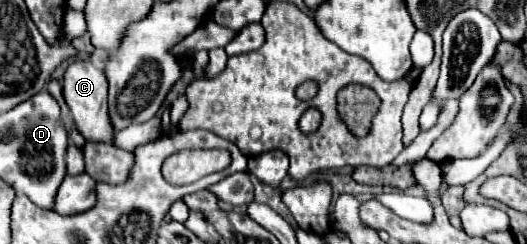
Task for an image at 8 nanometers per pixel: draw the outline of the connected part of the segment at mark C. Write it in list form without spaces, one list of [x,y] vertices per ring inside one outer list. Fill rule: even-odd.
[[[74,61],[66,69],[62,87],[64,87],[66,105],[70,107],[76,129],[82,133],[82,137],[86,141],[112,143],[116,131],[112,129],[112,123],[108,121],[108,81],[104,77],[104,71],[94,67],[90,61]]]

